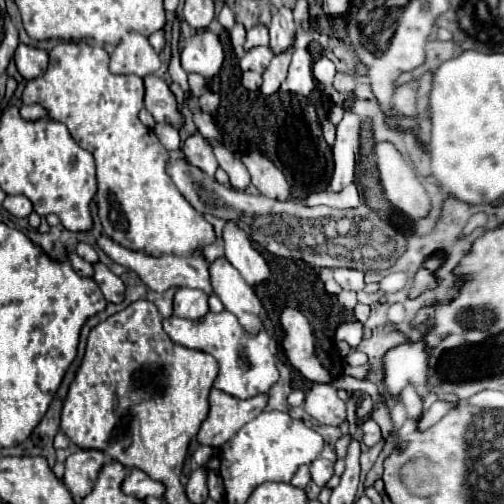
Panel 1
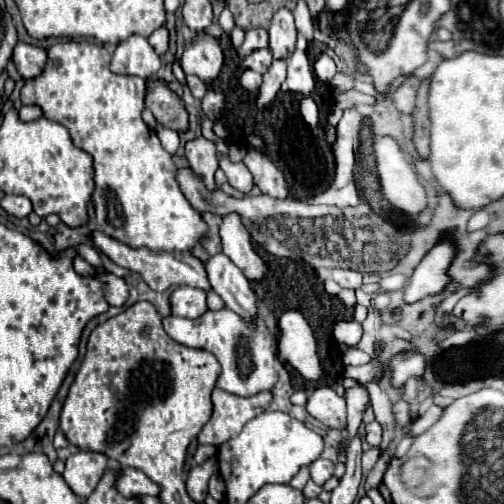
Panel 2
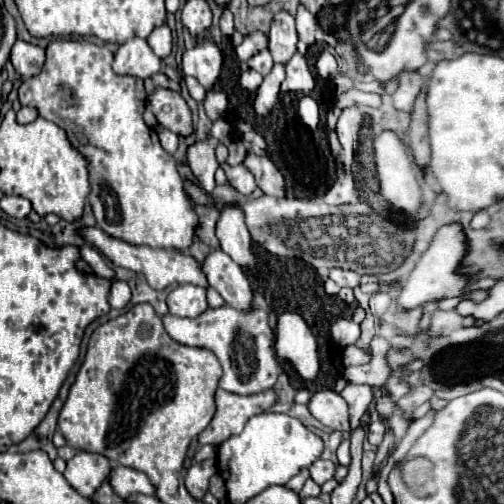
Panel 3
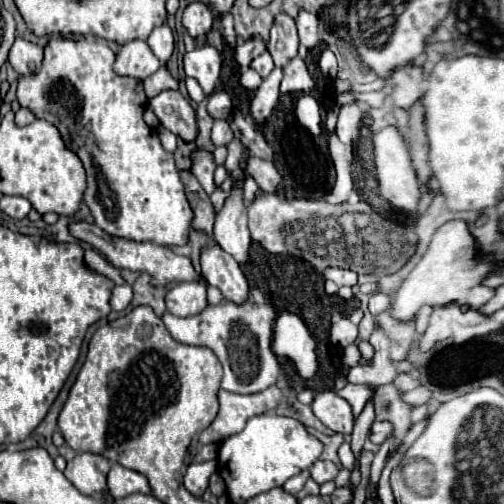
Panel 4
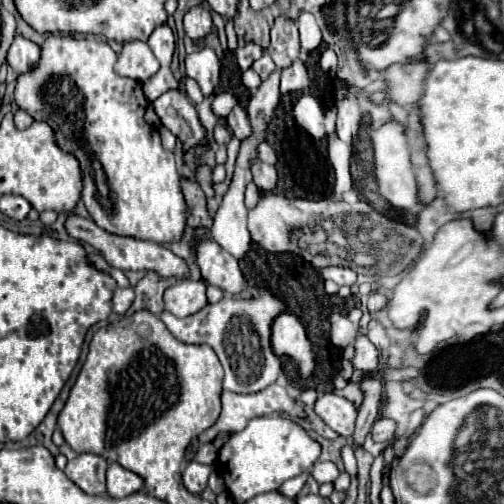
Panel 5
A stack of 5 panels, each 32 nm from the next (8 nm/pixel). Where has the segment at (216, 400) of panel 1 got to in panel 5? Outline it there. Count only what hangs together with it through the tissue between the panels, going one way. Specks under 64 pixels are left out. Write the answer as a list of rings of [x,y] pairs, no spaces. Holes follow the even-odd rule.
[[[272,384],[256,394],[222,392],[222,412],[216,424],[200,434],[200,442],[214,442],[218,434],[240,432],[248,420],[278,410],[284,410],[292,416],[304,416],[304,410],[298,406],[294,396],[280,384]]]

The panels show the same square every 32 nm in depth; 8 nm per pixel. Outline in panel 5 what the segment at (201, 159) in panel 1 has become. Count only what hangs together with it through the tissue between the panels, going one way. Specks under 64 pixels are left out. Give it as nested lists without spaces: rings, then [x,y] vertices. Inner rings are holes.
[[[200,164],[196,168],[196,180],[200,182],[202,190],[206,192],[206,196],[214,196],[214,188],[212,188],[212,180],[210,180],[210,174],[212,174],[212,168],[208,164]]]

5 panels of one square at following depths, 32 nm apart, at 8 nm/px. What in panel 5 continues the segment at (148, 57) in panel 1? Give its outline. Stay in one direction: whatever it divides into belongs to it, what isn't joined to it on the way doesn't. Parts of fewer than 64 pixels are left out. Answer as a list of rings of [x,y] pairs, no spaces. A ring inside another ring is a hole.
[[[132,40],[132,42],[124,44],[124,48],[118,54],[118,60],[114,64],[114,70],[120,76],[128,76],[138,82],[148,80],[152,74],[158,72],[158,68],[160,68],[160,64],[158,64],[156,56],[148,48],[148,44],[142,40]]]

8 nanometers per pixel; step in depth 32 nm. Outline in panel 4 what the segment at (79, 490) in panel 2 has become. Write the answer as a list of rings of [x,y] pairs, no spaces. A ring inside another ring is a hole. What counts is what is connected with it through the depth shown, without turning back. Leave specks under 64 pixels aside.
[[[82,452],[82,454],[76,454],[68,462],[68,466],[64,470],[64,476],[82,494],[94,496],[94,494],[100,494],[104,490],[108,468],[110,468],[110,462],[104,456]]]

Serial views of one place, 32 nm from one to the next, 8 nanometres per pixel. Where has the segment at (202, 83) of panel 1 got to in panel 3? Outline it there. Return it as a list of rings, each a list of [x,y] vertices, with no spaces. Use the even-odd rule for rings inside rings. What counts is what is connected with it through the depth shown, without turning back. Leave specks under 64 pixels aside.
[[[186,76],[184,82],[186,82],[188,90],[190,90],[190,96],[192,96],[196,102],[202,102],[202,100],[204,100],[204,94],[206,94],[204,86],[202,86],[194,76]]]

